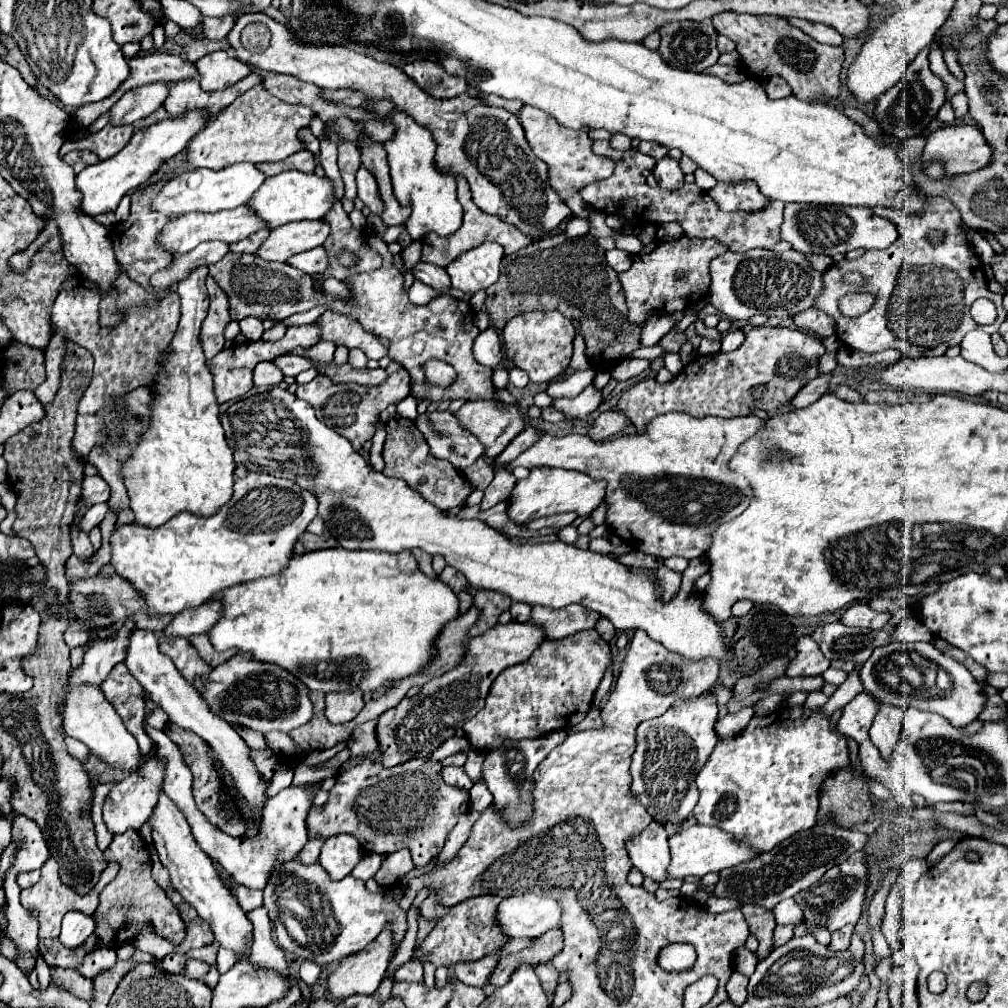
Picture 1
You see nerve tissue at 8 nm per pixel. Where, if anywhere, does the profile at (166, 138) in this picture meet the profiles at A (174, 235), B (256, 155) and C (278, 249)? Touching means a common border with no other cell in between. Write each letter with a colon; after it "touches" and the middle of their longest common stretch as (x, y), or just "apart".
A: apart
B: touches (194, 136)
C: apart

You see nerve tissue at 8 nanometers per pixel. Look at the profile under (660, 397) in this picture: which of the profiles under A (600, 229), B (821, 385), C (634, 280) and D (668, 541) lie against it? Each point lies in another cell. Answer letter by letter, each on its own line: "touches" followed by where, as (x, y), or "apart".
A: apart
B: touches (802, 388)
C: apart
D: touches (691, 415)

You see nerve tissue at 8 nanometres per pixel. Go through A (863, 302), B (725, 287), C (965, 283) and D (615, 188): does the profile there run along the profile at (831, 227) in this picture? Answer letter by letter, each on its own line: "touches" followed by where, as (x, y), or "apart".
A: apart
B: touches (799, 251)
C: touches (891, 222)
D: touches (779, 227)

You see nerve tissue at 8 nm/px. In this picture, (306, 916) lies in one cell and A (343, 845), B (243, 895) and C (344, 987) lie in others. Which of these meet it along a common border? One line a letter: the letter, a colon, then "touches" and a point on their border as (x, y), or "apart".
A: touches (329, 874)
B: touches (262, 897)
C: touches (373, 940)

